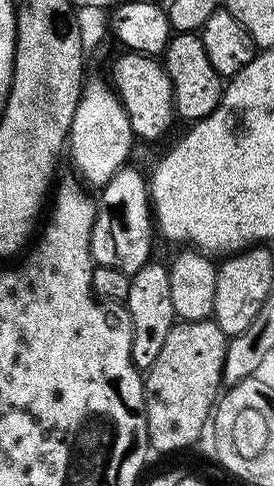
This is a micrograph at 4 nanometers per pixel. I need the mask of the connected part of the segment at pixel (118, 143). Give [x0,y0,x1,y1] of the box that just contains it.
[67,79,135,188]

